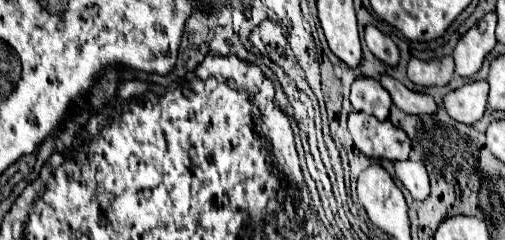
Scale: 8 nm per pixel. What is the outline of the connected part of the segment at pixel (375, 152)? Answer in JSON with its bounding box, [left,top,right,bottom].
[347,112,411,162]

